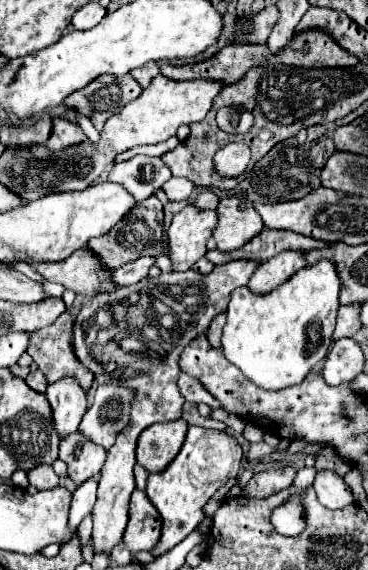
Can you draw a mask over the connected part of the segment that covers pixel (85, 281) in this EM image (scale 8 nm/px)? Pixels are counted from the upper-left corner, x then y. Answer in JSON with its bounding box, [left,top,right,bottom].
[27,244,119,298]

